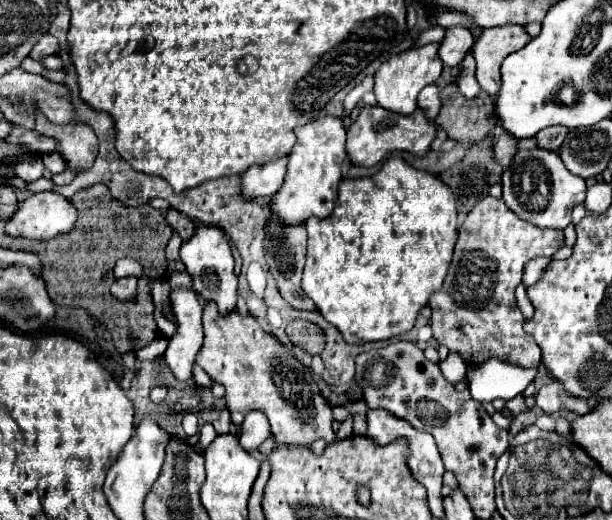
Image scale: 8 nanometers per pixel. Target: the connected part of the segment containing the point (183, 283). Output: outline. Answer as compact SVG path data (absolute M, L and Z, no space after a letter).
M186 271L180 273L171 273L167 280L171 288L175 287L183 287L189 289L193 288L192 278Z

